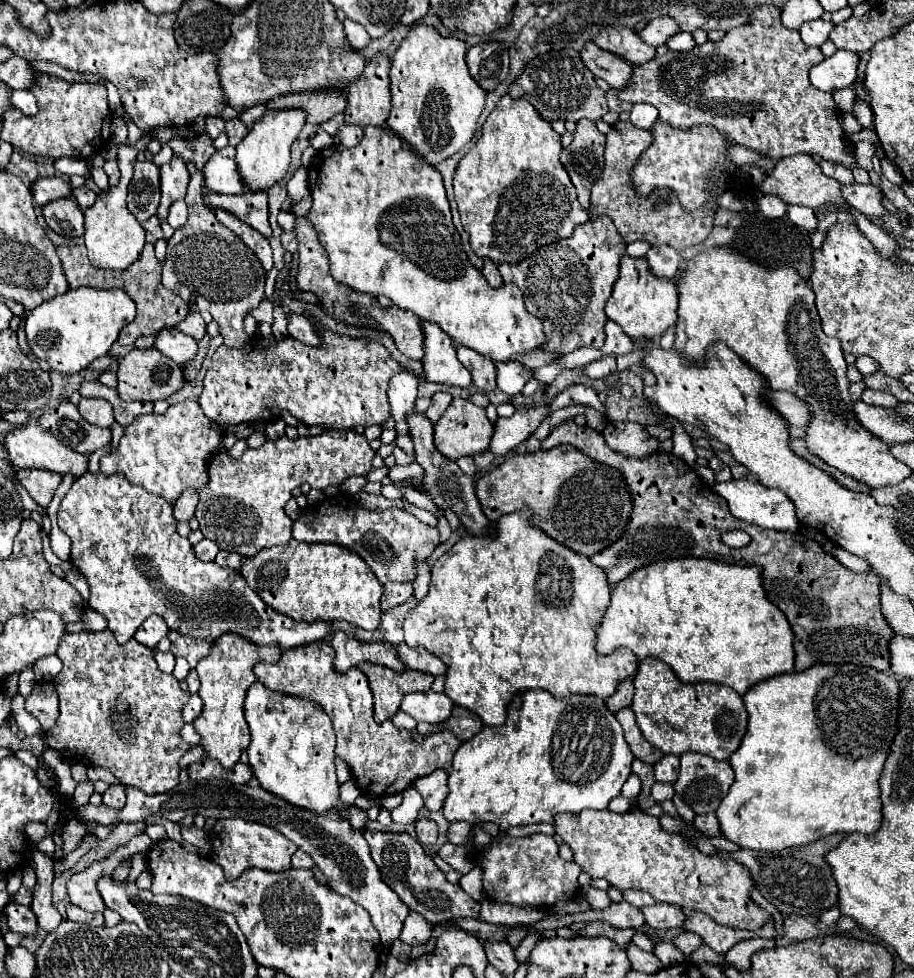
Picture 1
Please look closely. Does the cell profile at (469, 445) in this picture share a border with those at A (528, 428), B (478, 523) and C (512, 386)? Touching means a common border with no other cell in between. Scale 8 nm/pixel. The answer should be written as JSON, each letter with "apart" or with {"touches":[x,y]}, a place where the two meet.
{"A":{"touches":[491,438]},"B":{"touches":[437,447]},"C":"apart"}

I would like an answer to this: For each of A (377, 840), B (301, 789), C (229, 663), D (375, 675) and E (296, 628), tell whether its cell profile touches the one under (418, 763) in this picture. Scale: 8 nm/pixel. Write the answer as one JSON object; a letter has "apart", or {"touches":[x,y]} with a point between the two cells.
{"A":"apart","B":{"touches":[310,700]},"C":{"touches":[265,661]},"D":{"touches":[372,696]},"E":{"touches":[303,644]}}

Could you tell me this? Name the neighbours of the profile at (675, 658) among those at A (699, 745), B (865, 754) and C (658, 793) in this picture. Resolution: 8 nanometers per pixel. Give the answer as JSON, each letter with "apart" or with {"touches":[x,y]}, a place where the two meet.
{"A":{"touches":[689,682]},"B":{"touches":[767,680]},"C":"apart"}

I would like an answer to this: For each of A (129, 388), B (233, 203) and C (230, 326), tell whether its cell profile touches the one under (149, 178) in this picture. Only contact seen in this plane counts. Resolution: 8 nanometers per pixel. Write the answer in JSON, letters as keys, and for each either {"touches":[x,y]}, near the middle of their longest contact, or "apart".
{"A":"apart","B":"apart","C":{"touches":[160,190]}}

